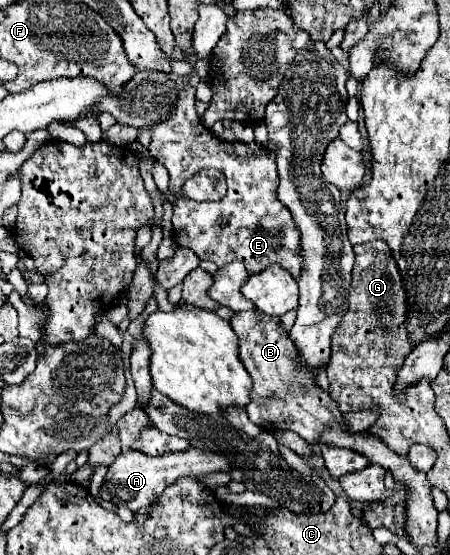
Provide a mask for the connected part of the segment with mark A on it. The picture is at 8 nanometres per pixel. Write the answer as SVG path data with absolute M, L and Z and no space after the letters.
M189 448L181 454L163 454L163 456L145 456L135 450L121 452L115 462L107 468L107 474L103 478L103 484L99 488L99 496L107 502L113 502L115 506L127 506L129 510L137 512L139 508L147 508L169 484L173 484L179 476L199 476L209 472L229 472L231 464L223 454L201 450L201 448Z

